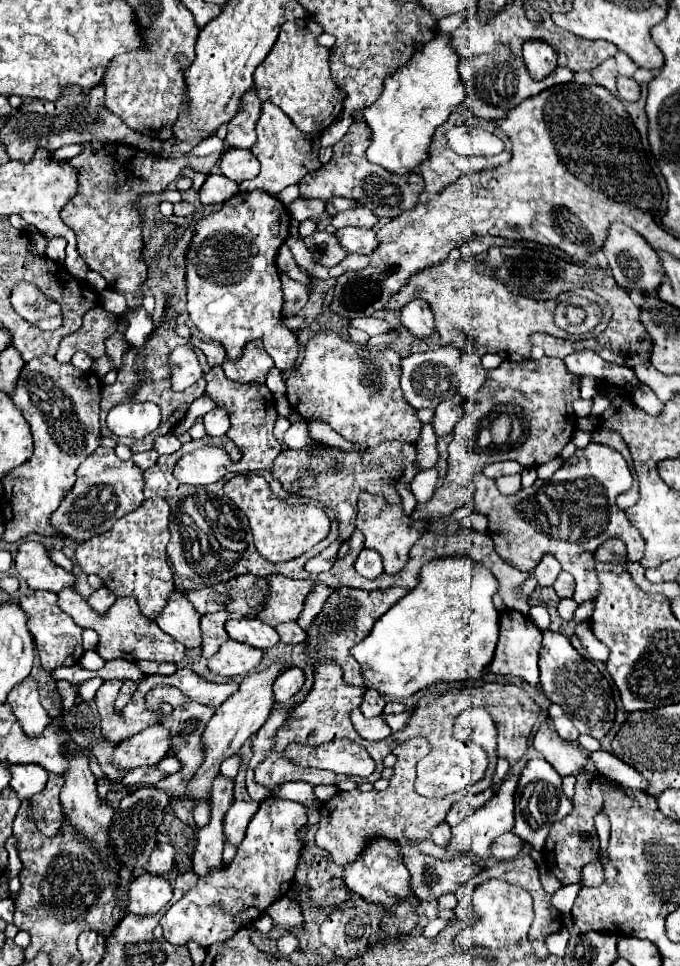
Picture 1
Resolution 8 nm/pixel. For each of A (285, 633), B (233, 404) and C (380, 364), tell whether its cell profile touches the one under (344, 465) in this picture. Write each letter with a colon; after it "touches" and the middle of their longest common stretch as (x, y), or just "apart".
A: apart
B: touches (275, 457)
C: touches (388, 440)

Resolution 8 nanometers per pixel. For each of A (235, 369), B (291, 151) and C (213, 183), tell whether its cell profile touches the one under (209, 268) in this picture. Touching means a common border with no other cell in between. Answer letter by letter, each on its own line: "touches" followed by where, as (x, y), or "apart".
A: touches (263, 347)
B: touches (259, 189)
C: touches (230, 197)

